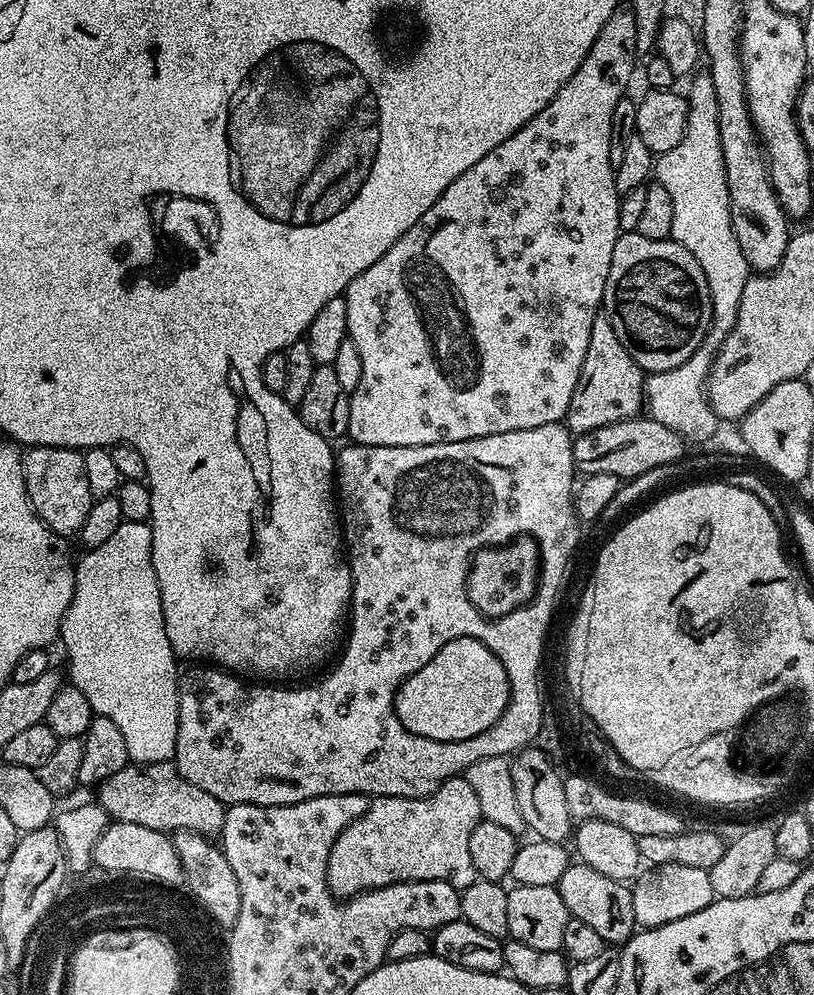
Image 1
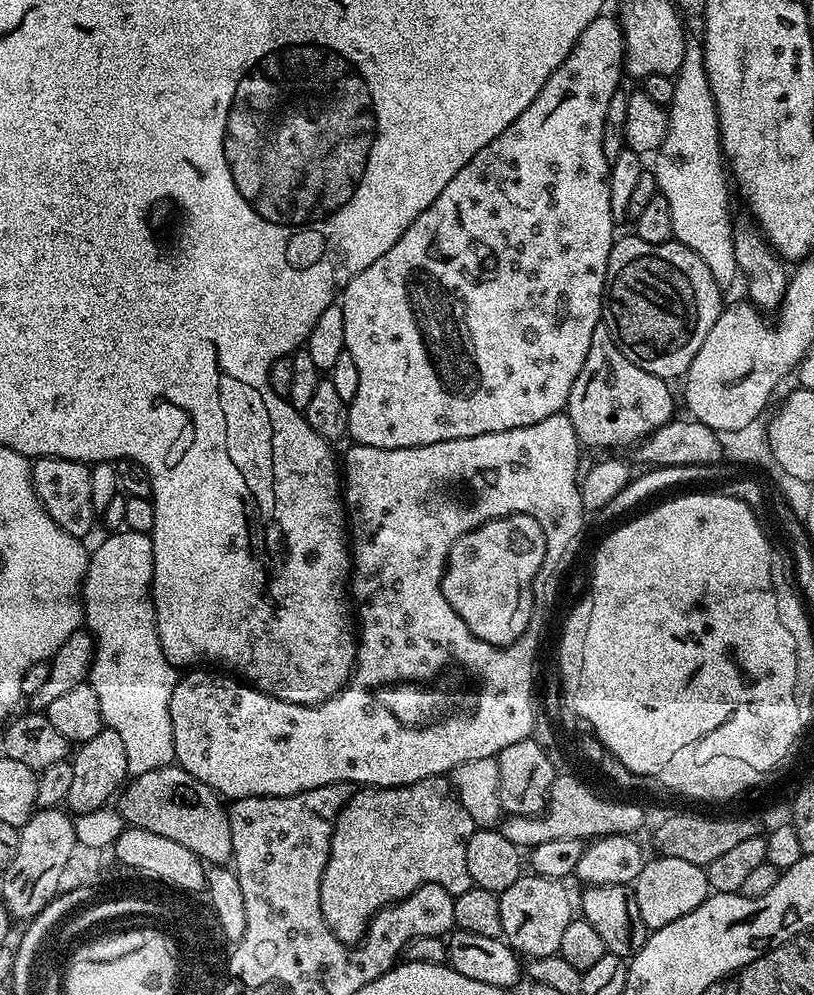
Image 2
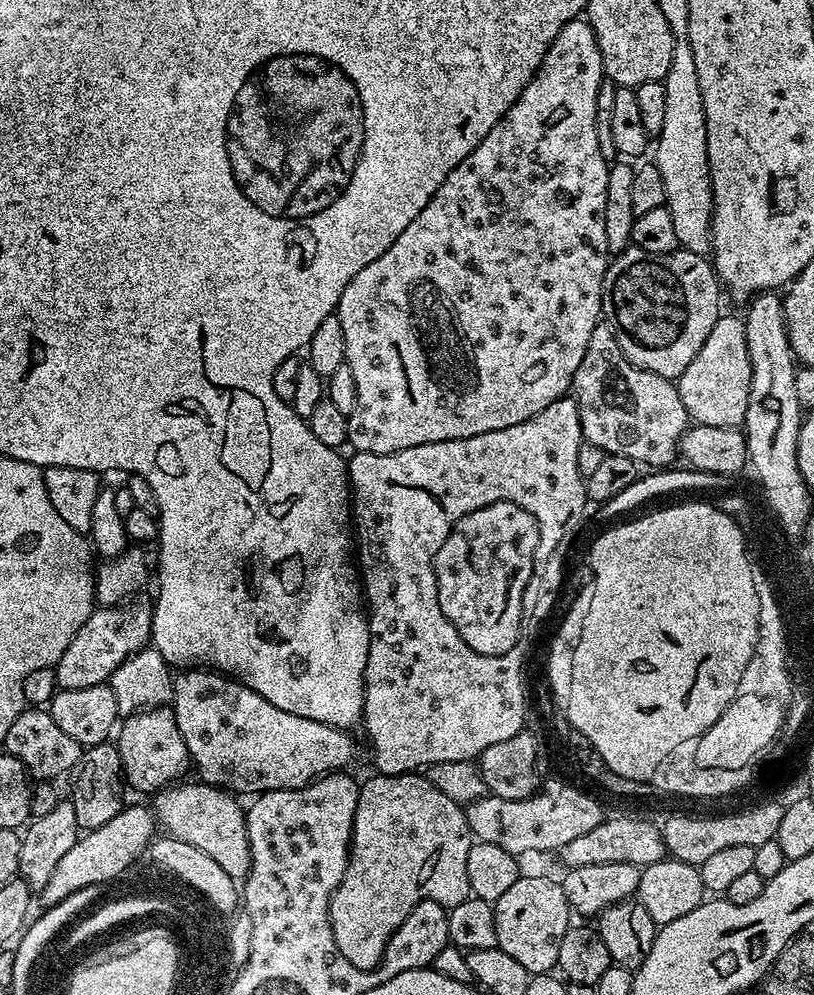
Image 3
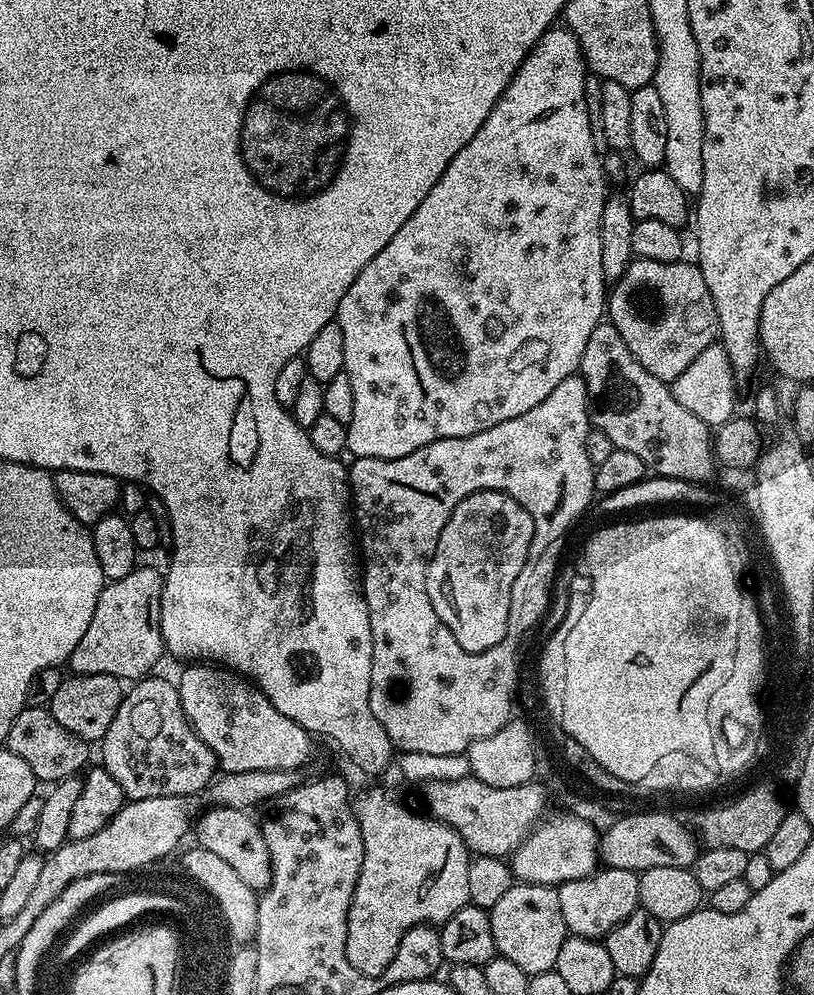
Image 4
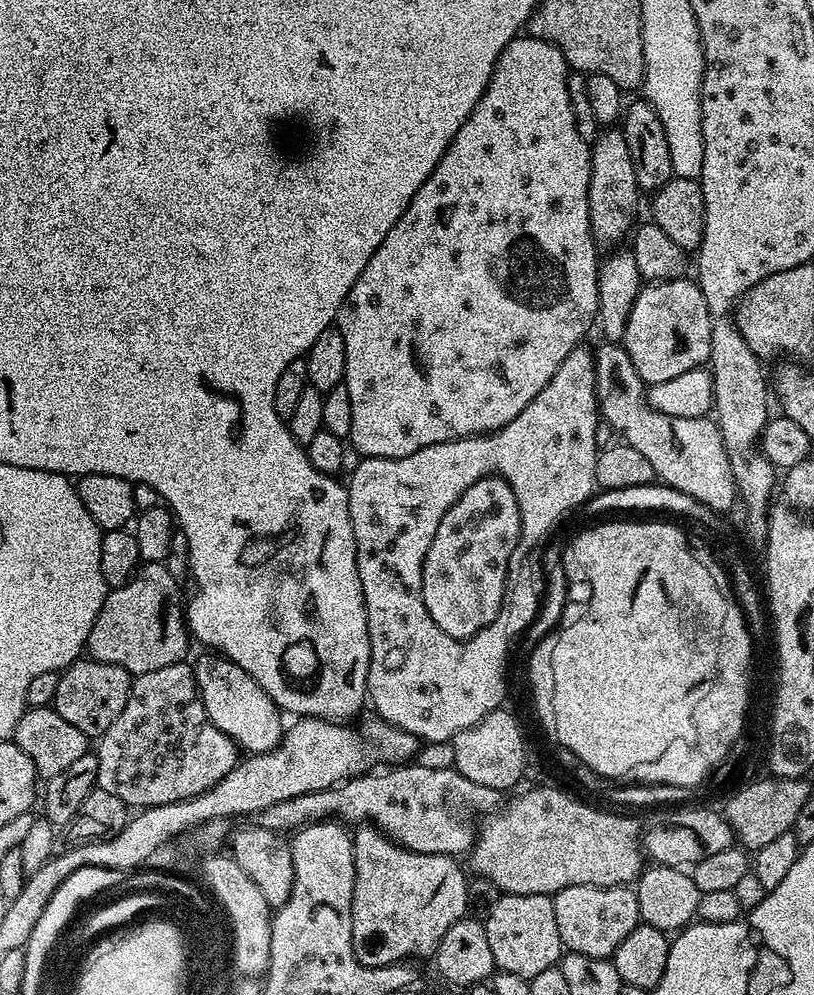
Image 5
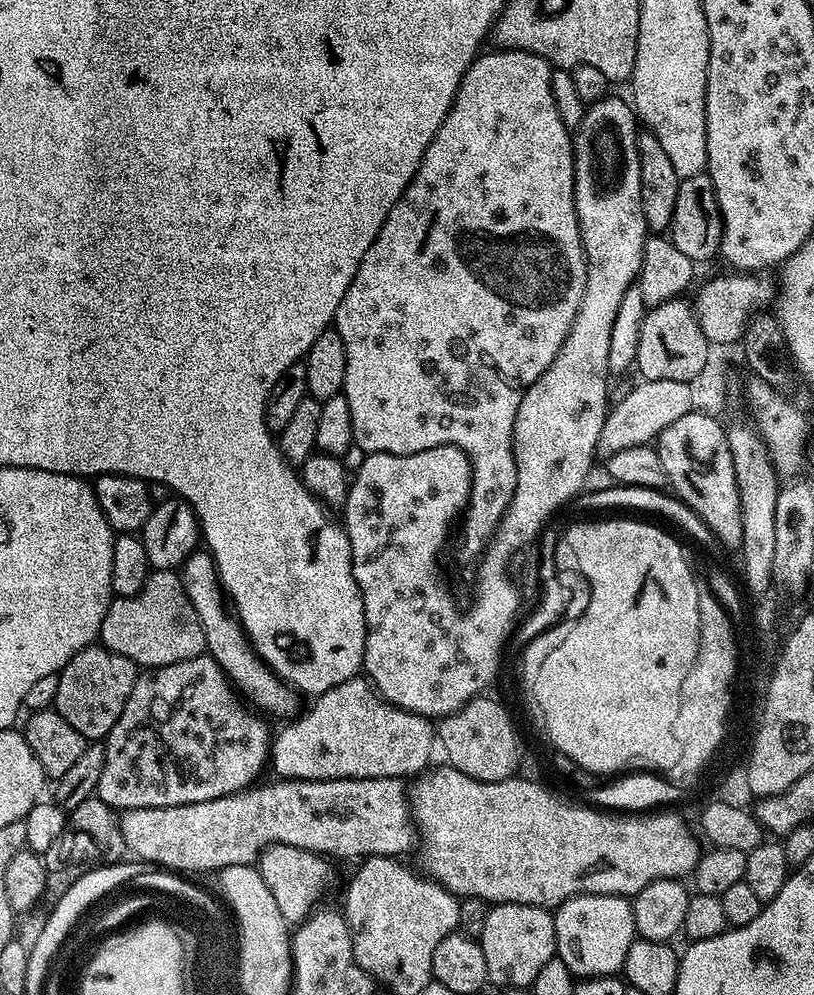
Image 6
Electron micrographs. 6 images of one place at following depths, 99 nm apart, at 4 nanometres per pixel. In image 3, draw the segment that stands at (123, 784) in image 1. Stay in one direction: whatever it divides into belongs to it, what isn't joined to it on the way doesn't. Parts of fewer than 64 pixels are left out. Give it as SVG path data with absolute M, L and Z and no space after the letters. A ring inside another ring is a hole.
M184 783L170 784L151 797L150 807L157 825L167 835L190 842L190 846L202 850L202 854L210 854L210 858L214 858L232 880L242 882L252 869L245 805L240 805L231 791L217 788L214 784Z

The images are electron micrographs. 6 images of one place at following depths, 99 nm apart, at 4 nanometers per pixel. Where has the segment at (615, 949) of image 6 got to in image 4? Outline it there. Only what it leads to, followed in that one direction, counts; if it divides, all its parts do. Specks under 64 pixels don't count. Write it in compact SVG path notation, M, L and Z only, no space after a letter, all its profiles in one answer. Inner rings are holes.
M601 867L586 878L571 880L556 888L558 903L562 905L562 918L569 933L587 940L603 941L630 914L640 907L640 878L630 870Z

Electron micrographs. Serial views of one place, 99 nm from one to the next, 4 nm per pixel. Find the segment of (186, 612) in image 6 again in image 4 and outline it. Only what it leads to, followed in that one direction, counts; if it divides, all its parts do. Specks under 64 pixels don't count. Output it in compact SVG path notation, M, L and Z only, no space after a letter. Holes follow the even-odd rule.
M138 566L125 578L109 581L100 592L94 618L86 626L78 646L70 654L67 667L77 676L106 674L122 682L147 677L165 655L161 638L161 596L163 573L148 566ZM128 680L128 681L127 681Z

